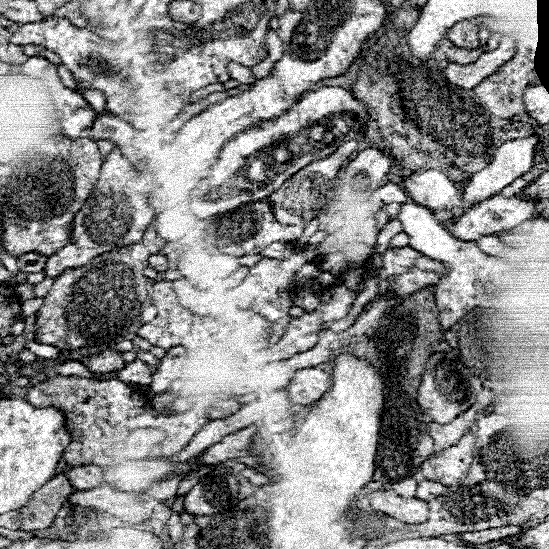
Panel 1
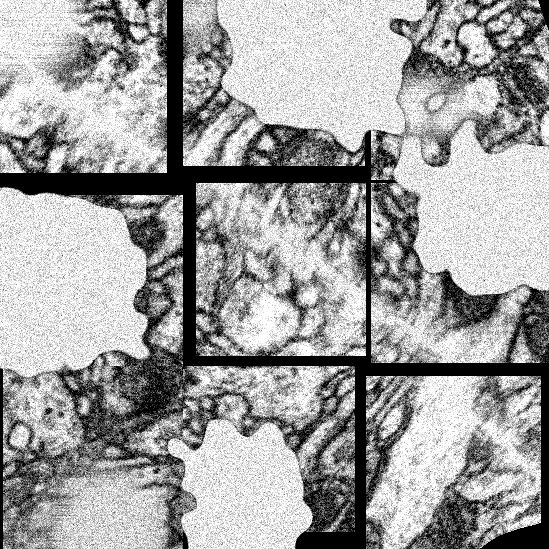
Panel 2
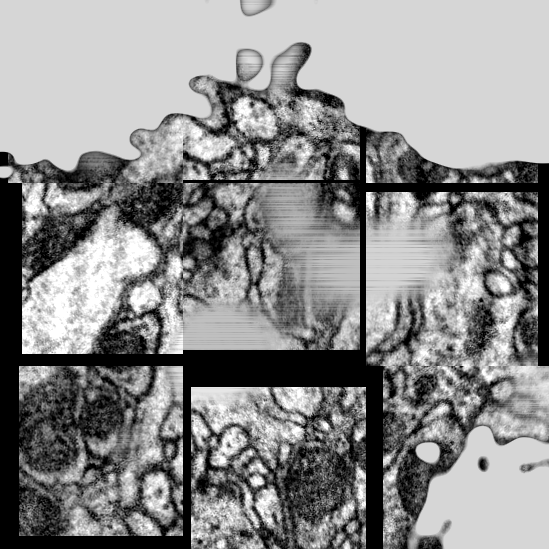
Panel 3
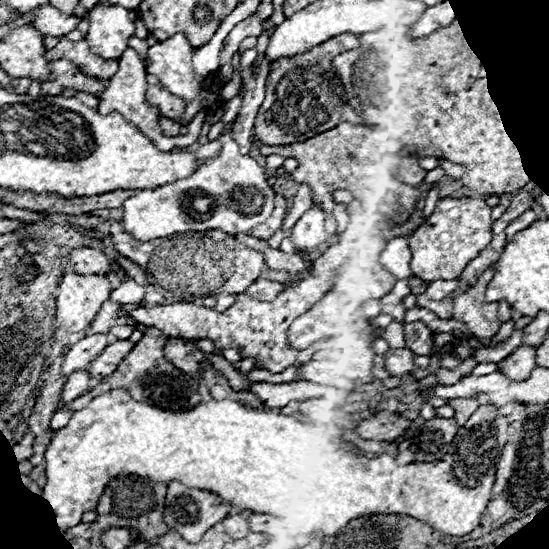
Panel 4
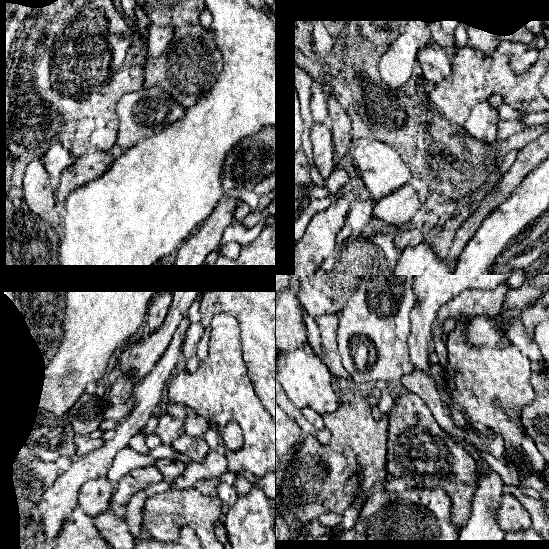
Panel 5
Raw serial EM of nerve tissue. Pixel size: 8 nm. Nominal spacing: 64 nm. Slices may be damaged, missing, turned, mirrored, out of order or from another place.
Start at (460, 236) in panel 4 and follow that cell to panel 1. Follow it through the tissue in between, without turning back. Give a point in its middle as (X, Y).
(113, 361)

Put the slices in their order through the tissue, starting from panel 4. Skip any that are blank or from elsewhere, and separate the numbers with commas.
4, 5, 2, 3, 1

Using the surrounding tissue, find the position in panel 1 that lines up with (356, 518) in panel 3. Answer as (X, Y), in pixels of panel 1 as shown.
(55, 267)

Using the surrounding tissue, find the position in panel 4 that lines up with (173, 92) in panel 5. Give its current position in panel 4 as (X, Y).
(159, 500)

